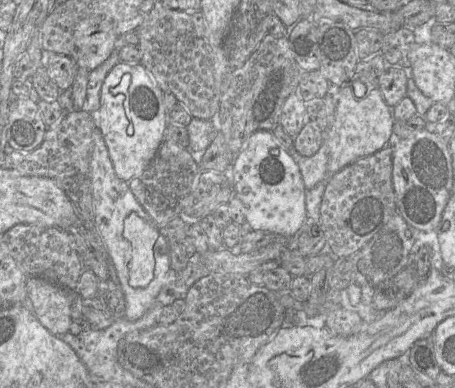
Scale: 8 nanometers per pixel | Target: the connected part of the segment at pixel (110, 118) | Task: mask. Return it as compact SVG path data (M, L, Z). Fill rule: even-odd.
M118 62L103 82L99 109L91 113L96 121L96 127L104 138L116 175L126 182L140 176L165 139L167 128L167 110L164 105L163 91L145 67L141 63Z

